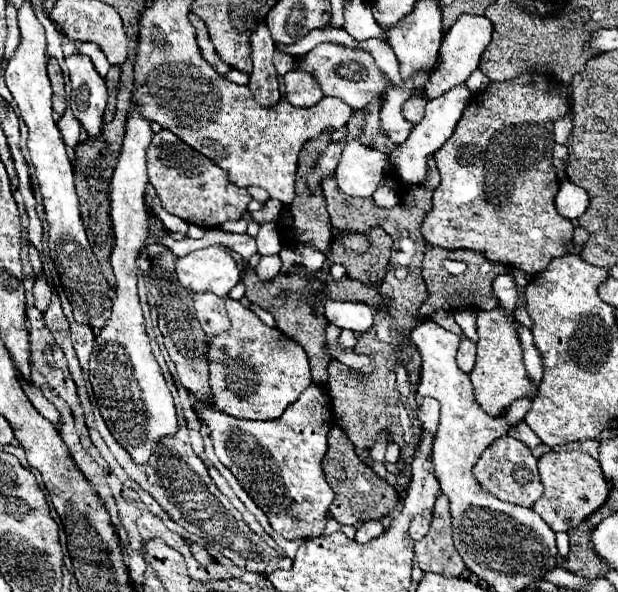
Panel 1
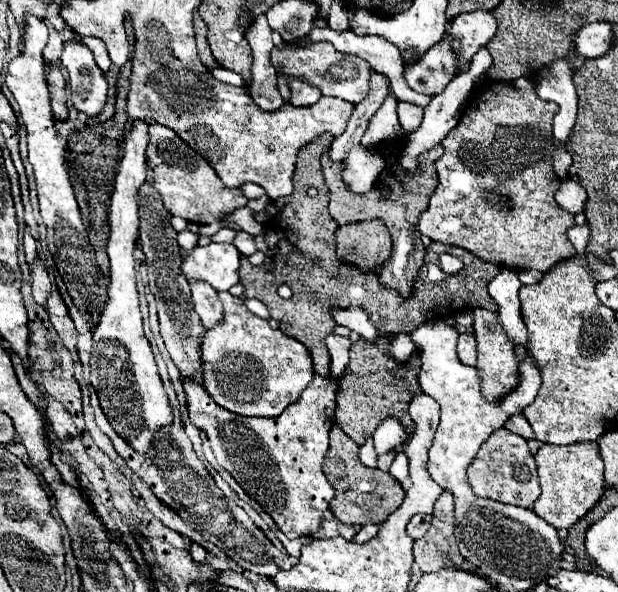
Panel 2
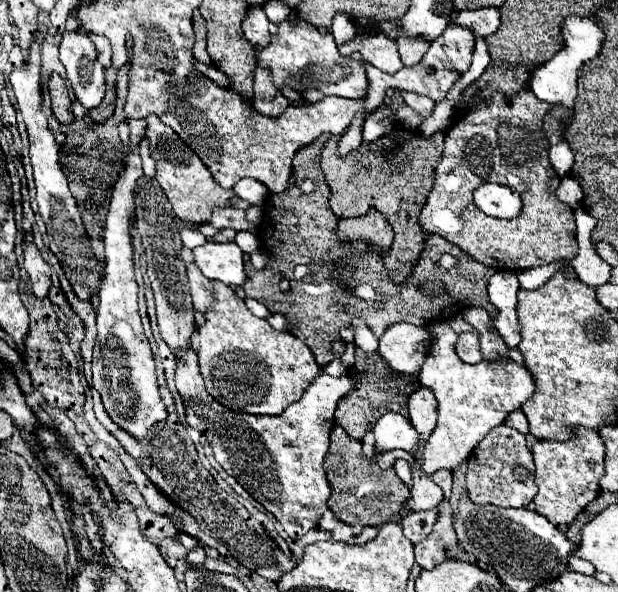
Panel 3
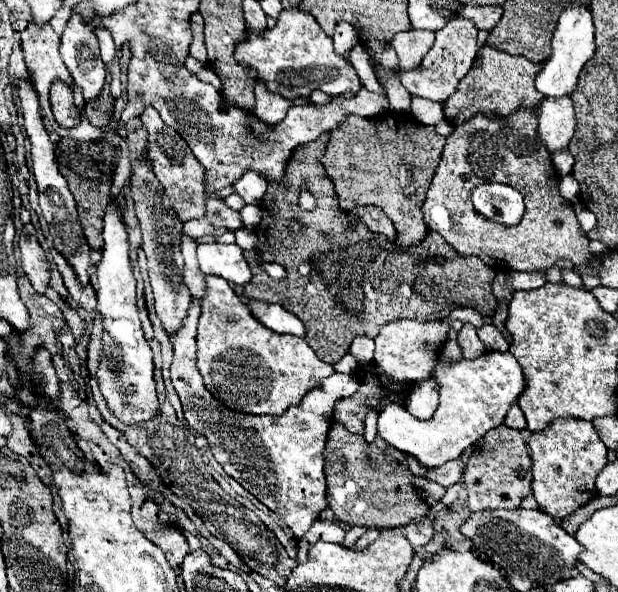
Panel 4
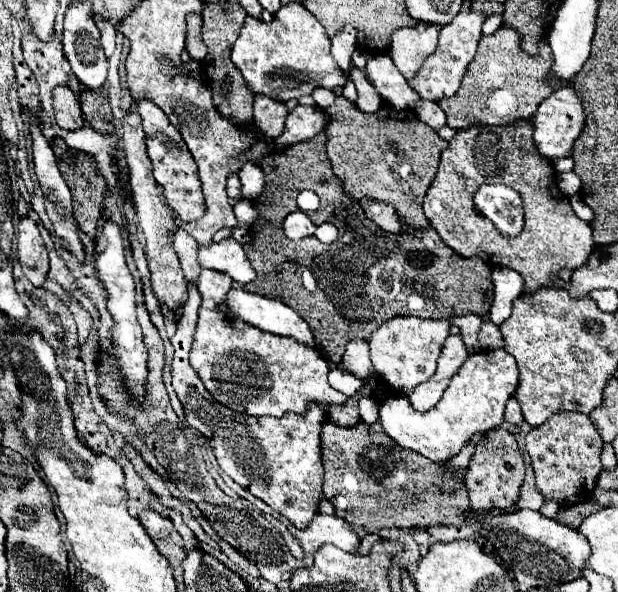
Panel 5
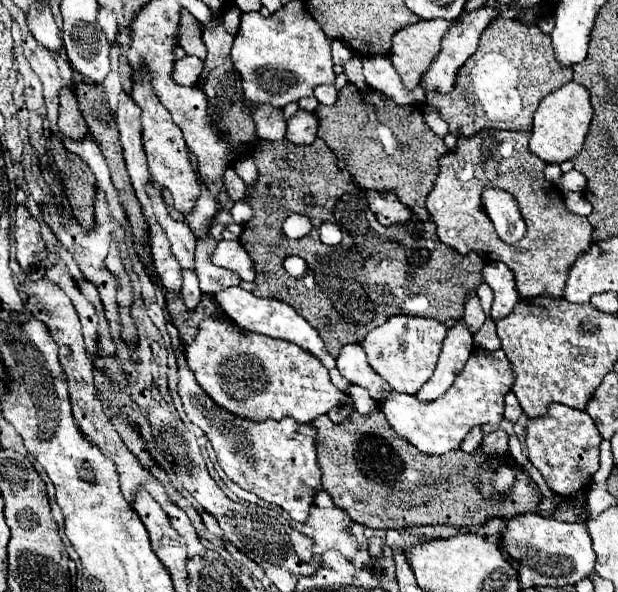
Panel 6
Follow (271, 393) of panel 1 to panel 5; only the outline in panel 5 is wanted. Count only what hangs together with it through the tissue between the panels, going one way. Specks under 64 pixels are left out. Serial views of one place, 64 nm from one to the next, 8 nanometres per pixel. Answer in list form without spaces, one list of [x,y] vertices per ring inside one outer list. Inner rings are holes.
[[[202,268],[198,288],[202,294],[200,318],[192,342],[192,368],[198,372],[206,390],[226,408],[248,416],[276,416],[286,412],[302,416],[310,404],[344,404],[346,396],[328,384],[328,362],[318,350],[286,336],[272,336],[234,318],[226,308],[226,292],[234,284],[224,272]]]

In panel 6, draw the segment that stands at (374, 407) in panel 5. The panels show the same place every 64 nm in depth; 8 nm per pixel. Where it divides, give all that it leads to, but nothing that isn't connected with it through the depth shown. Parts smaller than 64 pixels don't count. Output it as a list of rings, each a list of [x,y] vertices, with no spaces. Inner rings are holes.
[[[352,386],[352,388],[348,388],[348,398],[354,402],[354,408],[358,410],[358,412],[364,412],[364,414],[368,414],[368,412],[372,412],[372,408],[376,406],[376,402],[368,396],[368,392],[364,392],[364,390],[360,390],[358,386]]]

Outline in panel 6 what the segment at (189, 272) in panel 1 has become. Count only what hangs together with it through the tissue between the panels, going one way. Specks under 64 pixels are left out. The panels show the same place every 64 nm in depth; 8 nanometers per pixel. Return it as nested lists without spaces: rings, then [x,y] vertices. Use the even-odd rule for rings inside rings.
[[[228,240],[218,242],[218,246],[216,246],[214,254],[212,254],[212,262],[216,266],[220,266],[220,268],[234,270],[246,282],[254,280],[252,260],[250,260],[248,252],[242,248],[242,244],[238,240],[234,240],[234,242],[228,242]]]

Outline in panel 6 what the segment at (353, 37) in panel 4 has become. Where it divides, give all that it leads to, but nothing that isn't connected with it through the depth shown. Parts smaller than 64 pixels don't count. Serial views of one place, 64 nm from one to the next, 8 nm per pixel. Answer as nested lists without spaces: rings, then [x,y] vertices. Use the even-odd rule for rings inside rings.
[[[336,40],[336,42],[332,44],[332,58],[334,58],[334,64],[336,64],[336,66],[344,66],[352,56],[354,56],[354,52],[352,52],[352,48],[350,48],[348,42]]]

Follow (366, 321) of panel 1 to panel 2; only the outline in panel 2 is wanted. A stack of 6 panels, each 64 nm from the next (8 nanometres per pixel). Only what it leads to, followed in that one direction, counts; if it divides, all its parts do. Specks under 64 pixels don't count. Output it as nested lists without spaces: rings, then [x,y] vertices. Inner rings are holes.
[[[332,308],[332,316],[336,322],[344,322],[346,328],[350,328],[352,332],[356,332],[360,338],[368,342],[374,342],[378,338],[376,328],[368,320],[366,312],[360,308]]]

